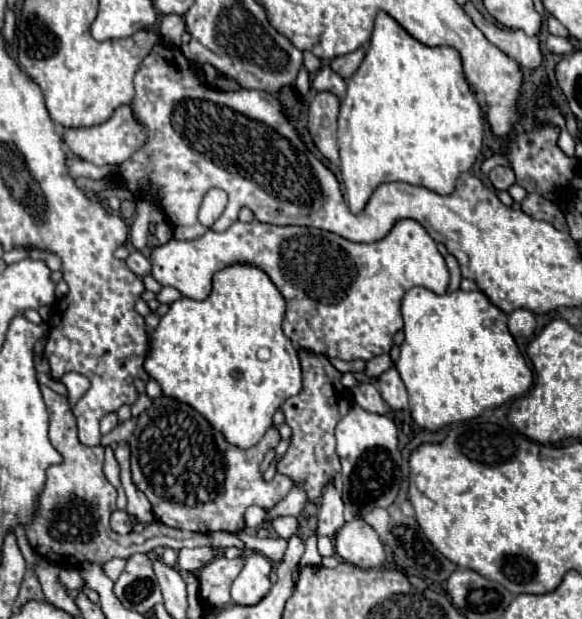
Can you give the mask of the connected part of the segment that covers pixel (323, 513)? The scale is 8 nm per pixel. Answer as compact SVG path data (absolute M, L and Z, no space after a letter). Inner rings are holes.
M330 483L324 491L322 505L318 509L316 535L334 539L334 535L342 529L342 523L346 521L344 521L344 503L340 499L340 489L334 483Z

